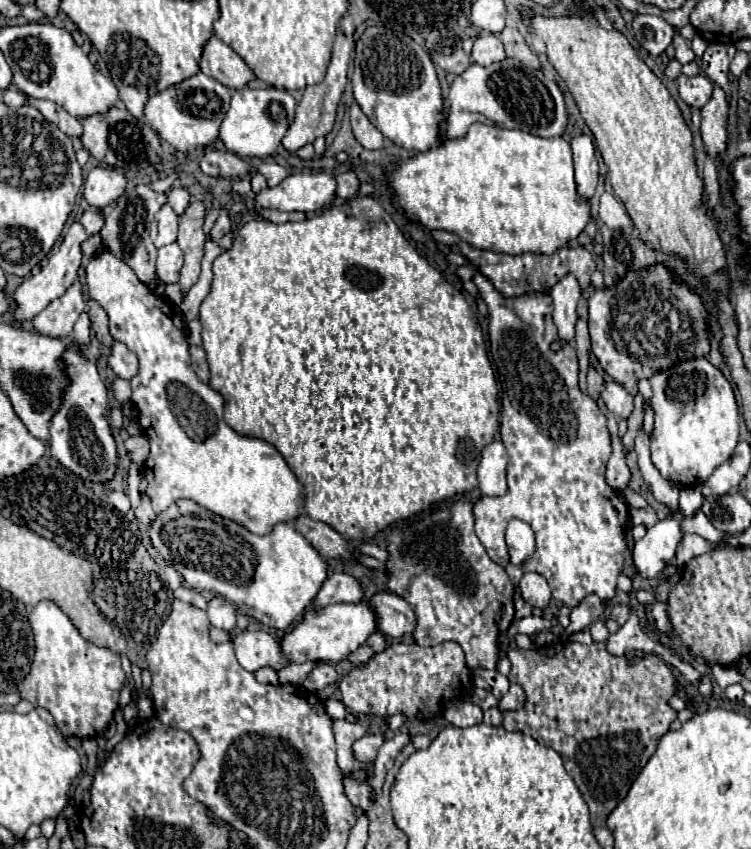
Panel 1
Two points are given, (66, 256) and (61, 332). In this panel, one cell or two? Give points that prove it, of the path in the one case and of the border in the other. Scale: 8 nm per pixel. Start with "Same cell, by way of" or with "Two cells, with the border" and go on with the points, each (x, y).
Two cells, with the border (32, 321), (50, 302), (63, 296), (66, 290), (77, 279), (80, 279)

